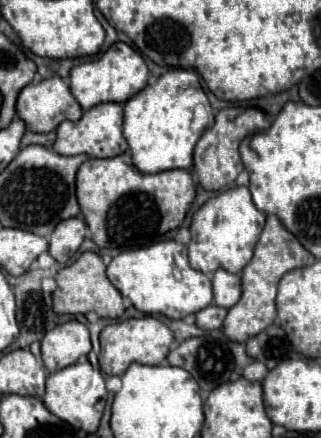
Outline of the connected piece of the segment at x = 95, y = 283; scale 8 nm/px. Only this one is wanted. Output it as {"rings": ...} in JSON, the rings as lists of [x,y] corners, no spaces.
{"rings":[[[92,251],[83,252],[73,264],[59,270],[57,290],[53,292],[53,308],[59,314],[97,312],[101,318],[119,318],[125,312],[119,290],[107,280],[101,256]]]}

